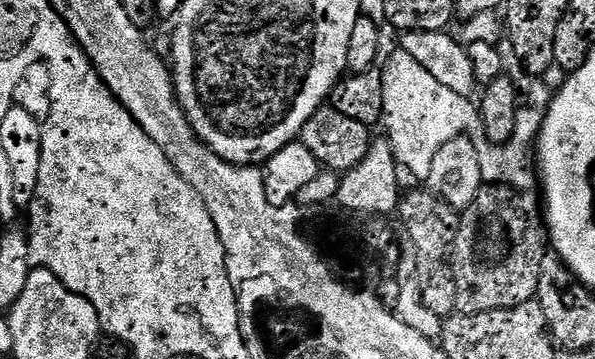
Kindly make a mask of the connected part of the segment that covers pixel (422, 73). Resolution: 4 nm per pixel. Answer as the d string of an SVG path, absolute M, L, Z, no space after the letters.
M395 49L395 54L387 60L386 66L381 67L382 79L384 80L384 127L386 126L385 137L388 139L390 149L394 152L394 158L398 161L399 167L406 170L414 178L429 179L432 172L432 160L436 160L436 152L448 144L448 140L456 140L460 137L468 137L474 140L474 147L478 150L480 164L482 165L482 176L487 183L511 186L517 190L533 191L536 186L536 174L530 170L522 161L526 158L526 150L522 147L521 137L515 136L505 146L495 146L489 142L482 127L482 116L477 105L470 103L471 99L464 94L452 92L452 88L444 88L428 68L416 64L412 56L402 49Z

